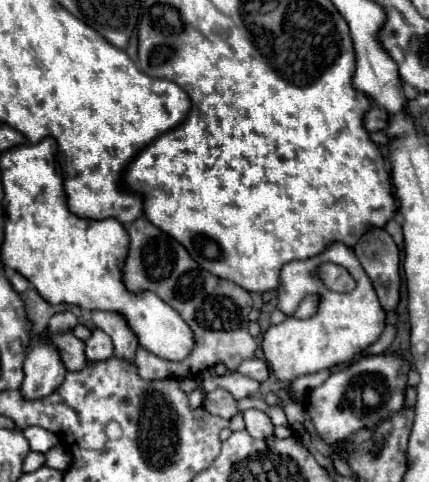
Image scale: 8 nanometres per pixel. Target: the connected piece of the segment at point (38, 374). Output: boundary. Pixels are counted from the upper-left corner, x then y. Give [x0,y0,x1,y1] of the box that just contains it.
[20,343,66,401]

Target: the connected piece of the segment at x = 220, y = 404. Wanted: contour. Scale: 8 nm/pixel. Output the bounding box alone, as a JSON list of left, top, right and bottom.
[204,389,238,419]

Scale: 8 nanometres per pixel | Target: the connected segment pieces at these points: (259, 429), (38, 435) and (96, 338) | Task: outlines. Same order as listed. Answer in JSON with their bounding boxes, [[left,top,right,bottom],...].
[[242,409,274,439],[24,427,58,453],[84,329,112,361]]

